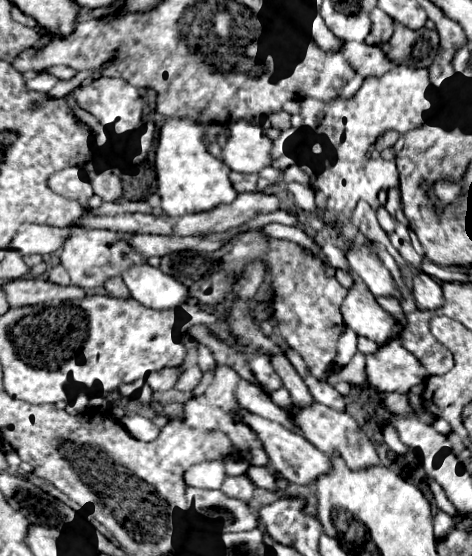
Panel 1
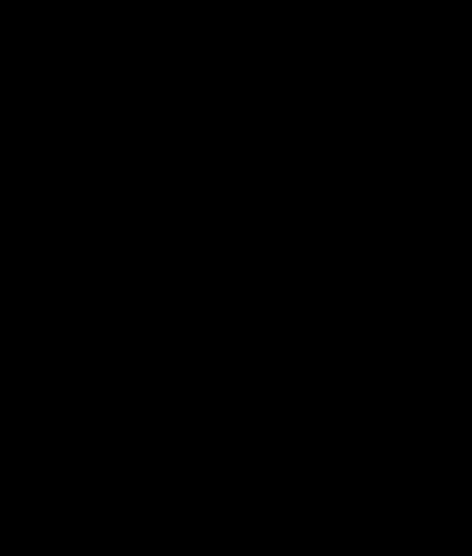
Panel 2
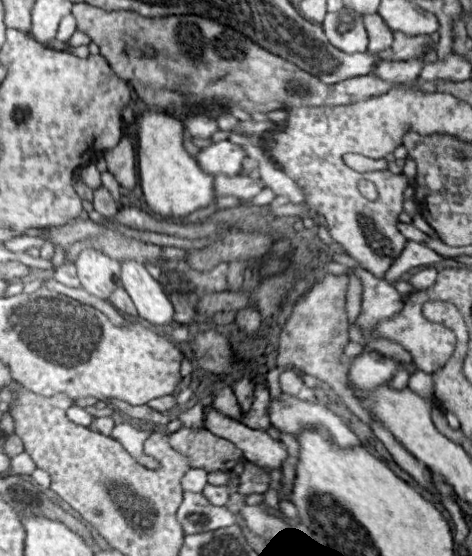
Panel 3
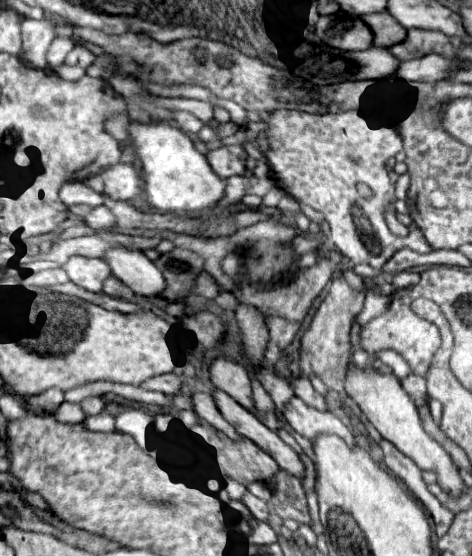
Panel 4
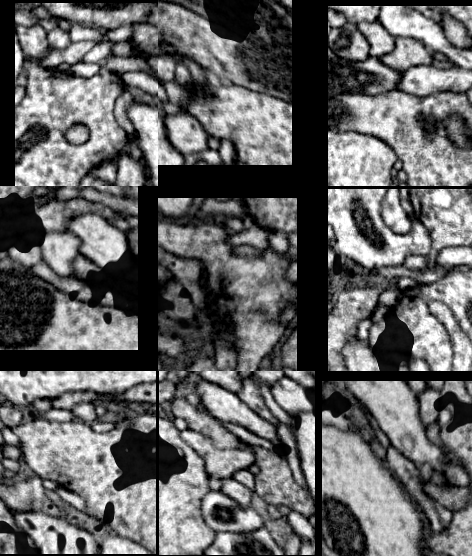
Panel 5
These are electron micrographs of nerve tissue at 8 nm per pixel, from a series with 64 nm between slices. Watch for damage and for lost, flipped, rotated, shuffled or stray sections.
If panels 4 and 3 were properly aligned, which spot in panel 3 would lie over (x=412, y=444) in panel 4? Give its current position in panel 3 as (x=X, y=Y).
(x=427, y=448)

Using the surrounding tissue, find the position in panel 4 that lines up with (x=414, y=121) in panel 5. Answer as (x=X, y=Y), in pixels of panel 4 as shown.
(x=423, y=114)

